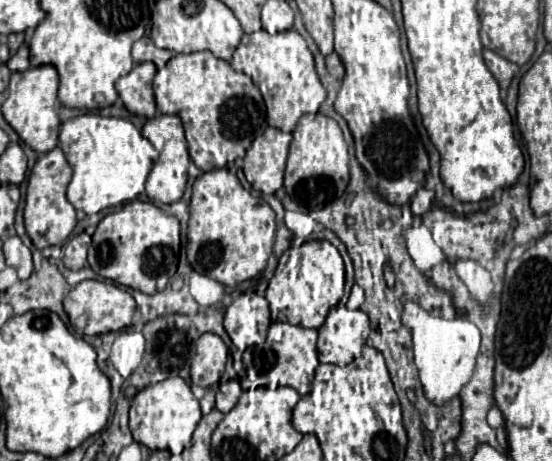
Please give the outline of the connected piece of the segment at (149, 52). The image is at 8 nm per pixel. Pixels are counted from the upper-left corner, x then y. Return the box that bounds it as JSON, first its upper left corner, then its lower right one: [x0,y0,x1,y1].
[132,36,172,68]

